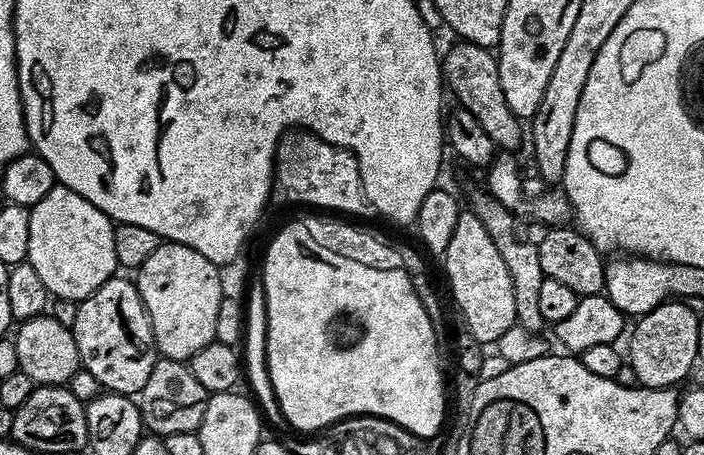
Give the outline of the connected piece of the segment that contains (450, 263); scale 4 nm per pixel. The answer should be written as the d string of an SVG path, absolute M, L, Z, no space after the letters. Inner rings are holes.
M471 210L461 211L460 221L454 228L450 246L446 246L442 263L448 275L448 284L452 287L452 296L464 315L463 327L481 346L495 345L502 334L516 323L514 286L510 282L506 262L502 262L502 254L498 254L486 226L478 222Z

